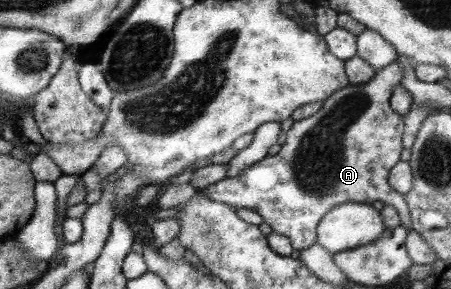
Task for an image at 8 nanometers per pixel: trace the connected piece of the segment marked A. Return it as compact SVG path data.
M394 60L388 65L385 65L377 70L375 72L375 76L372 77L370 81L367 81L364 84L356 85L349 83L342 89L336 90L331 96L328 96L327 99L321 103L321 106L314 115L300 121L292 122L289 130L286 132L285 144L280 147L280 150L276 153L276 155L267 155L264 159L258 161L258 163L249 165L249 167L243 172L238 172L237 176L226 176L224 179L221 179L220 181L200 190L203 190L203 193L205 193L205 196L208 199L217 201L218 203L223 203L228 207L234 207L237 211L241 207L253 209L258 215L260 215L262 221L270 226L272 232L287 237L291 241L292 249L297 250L306 249L315 243L315 240L317 239L315 229L318 227L319 221L324 215L330 212L335 205L343 204L344 202L366 202L371 204L373 201L381 201L386 205L392 205L392 207L394 207L397 211L401 227L403 227L405 231L411 231L411 213L409 212L409 207L405 201L405 197L396 193L396 191L394 191L387 182L388 170L398 163L400 151L402 151L401 140L403 134L403 120L390 106L393 89L395 89L397 85L401 85L401 81L403 81L403 67L398 60Z

